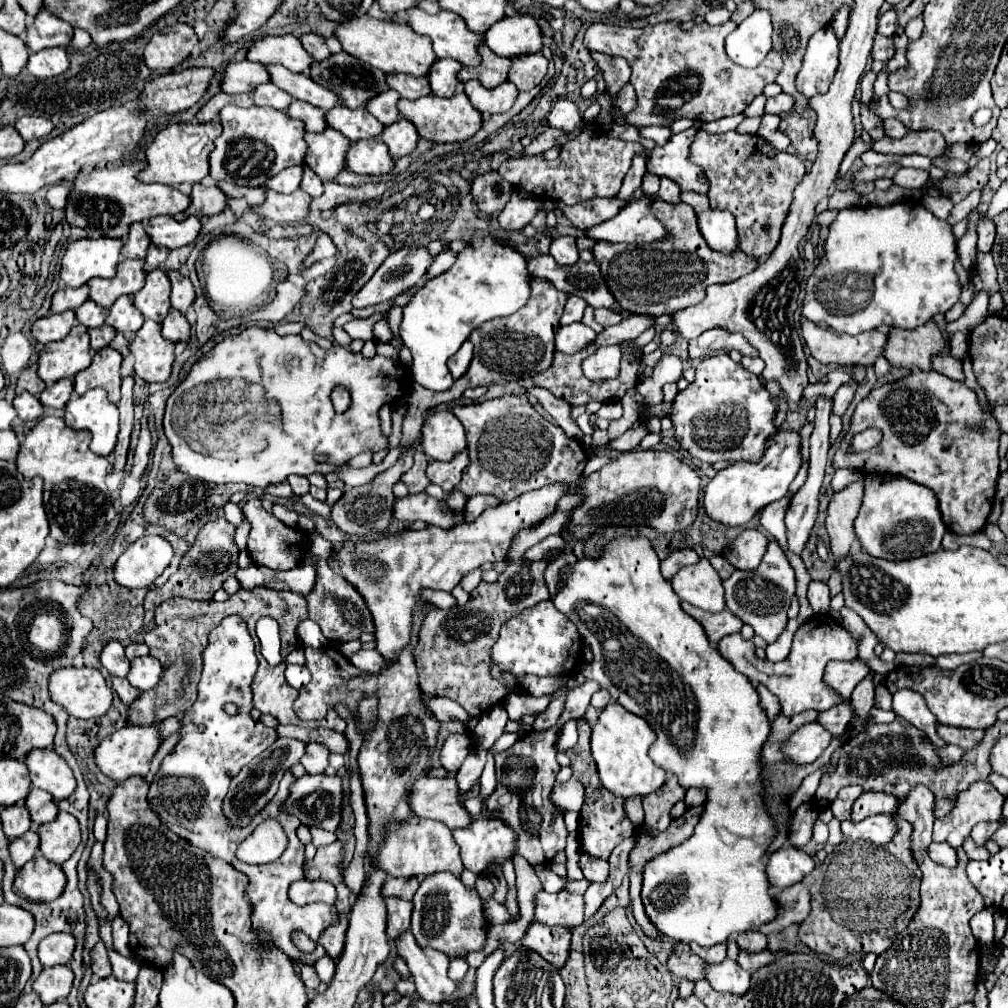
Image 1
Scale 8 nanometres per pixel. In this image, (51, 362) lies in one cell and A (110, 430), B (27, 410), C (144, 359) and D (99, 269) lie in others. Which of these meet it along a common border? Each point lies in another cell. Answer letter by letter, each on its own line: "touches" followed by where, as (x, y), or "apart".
A: apart
B: apart
C: apart
D: apart

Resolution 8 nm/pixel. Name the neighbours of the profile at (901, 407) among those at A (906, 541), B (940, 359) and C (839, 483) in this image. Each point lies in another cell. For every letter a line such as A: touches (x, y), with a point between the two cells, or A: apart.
A: touches (922, 485)
B: touches (947, 375)
C: touches (851, 470)

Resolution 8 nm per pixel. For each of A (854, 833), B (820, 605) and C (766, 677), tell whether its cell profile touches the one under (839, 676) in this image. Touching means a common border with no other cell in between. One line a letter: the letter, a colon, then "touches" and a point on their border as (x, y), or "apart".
A: apart
B: apart
C: touches (827, 683)

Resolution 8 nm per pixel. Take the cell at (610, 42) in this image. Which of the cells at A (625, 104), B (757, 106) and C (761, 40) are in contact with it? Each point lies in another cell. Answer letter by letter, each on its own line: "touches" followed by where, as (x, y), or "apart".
A: touches (635, 99)
B: touches (751, 101)
C: touches (738, 63)

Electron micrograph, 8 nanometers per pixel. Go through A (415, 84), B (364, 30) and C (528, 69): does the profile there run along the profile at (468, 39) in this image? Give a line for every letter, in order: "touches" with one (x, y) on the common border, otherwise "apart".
A: apart
B: touches (427, 38)
C: apart

